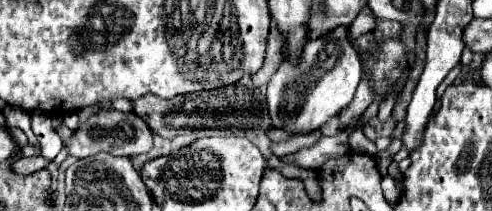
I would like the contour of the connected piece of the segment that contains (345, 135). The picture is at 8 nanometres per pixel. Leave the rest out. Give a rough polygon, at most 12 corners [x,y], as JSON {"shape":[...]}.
{"shape":[[355,121],[335,137],[321,137],[313,147],[280,157],[281,161],[317,169],[331,155],[349,149]]}

